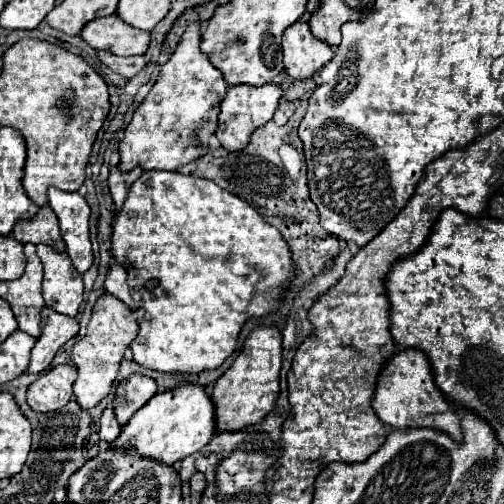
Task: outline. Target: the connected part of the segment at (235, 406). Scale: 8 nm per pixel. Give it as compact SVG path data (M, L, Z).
M256 327L244 343L242 353L232 367L214 383L212 401L218 415L216 433L238 431L256 425L266 417L278 399L278 373L282 363L282 335L278 327Z

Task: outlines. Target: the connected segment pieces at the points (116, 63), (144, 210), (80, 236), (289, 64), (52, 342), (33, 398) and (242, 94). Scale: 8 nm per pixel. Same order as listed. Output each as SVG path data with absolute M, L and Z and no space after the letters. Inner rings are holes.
M98 51L98 57L100 57L100 61L102 61L106 67L110 67L112 71L124 75L126 79L132 79L134 75L138 75L138 73L144 69L144 65L146 65L144 55L118 57L118 55L110 53L110 51Z
M144 171L142 177L132 185L128 199L126 199L124 207L120 209L120 213L114 221L114 227L112 227L112 255L128 271L130 293L136 303L136 309L138 309L136 317L140 323L140 331L138 331L138 337L130 345L130 349L134 353L134 361L146 369L154 369L160 373L202 373L202 371L218 369L236 351L238 335L248 319L264 317L264 315L274 313L282 307L284 293L288 291L288 287L296 275L296 267L292 263L292 253L290 253L288 243L284 241L282 233L276 227L272 227L270 223L266 223L256 209L252 209L240 197L218 187L214 181L200 179L194 175L182 175L176 171Z
M50 187L48 189L50 207L56 211L60 221L60 231L68 247L68 255L78 273L86 273L94 263L88 219L90 219L90 205L80 193L68 193Z
M296 21L284 31L282 51L284 69L294 79L312 77L334 57L334 47L312 37L306 21Z
M44 307L42 309L42 337L36 341L30 357L28 371L30 373L42 373L50 367L54 355L58 349L78 335L78 319L70 319L66 315L60 315L58 311Z
M58 365L46 373L42 373L28 387L28 405L34 411L56 411L62 409L72 399L72 385L76 381L74 365Z
M268 83L262 87L250 87L250 85L230 87L220 105L218 131L216 131L216 137L220 139L222 147L226 151L242 151L248 145L250 135L272 119L274 111L278 109L280 97L282 97L282 89L280 89L280 85L274 85L274 83Z

